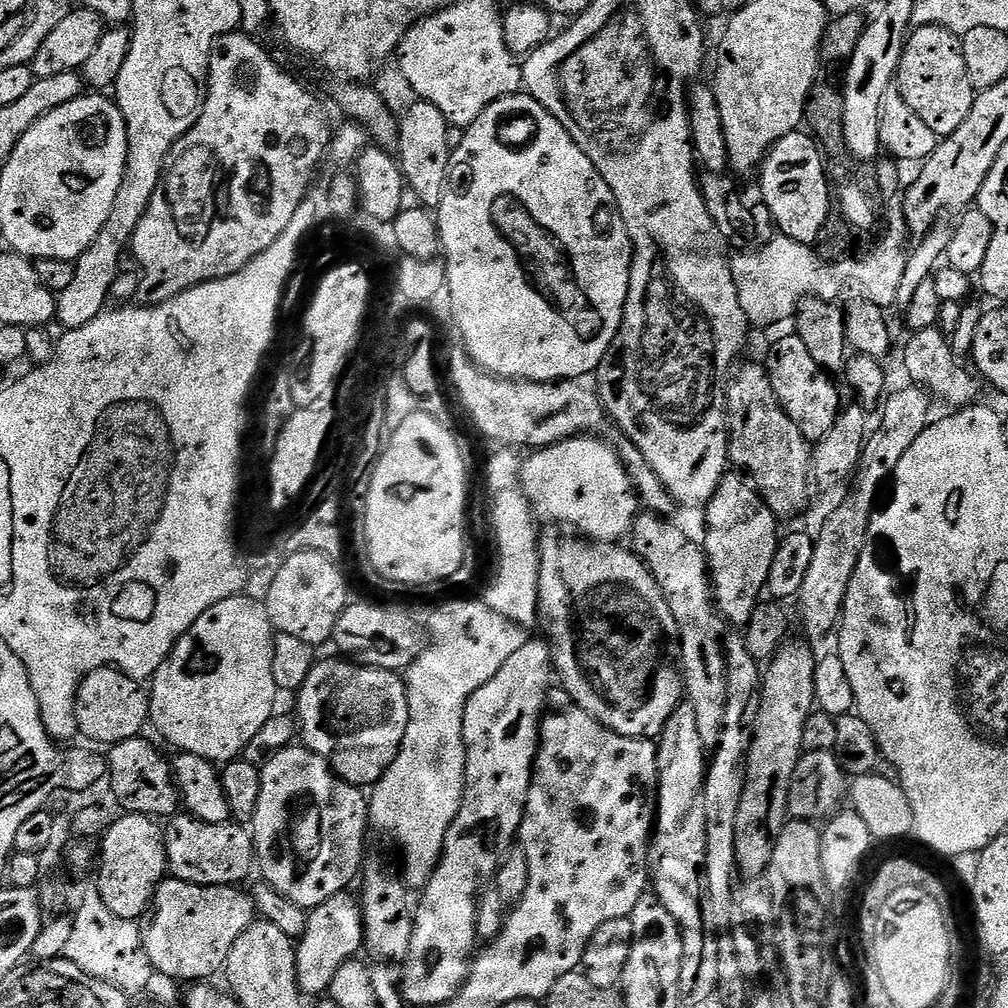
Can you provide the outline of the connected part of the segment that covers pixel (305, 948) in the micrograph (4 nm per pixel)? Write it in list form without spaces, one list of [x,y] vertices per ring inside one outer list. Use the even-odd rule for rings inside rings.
[[[351,891],[334,894],[318,907],[311,909],[306,930],[296,944],[296,980],[305,997],[325,995],[338,966],[359,957],[364,947],[364,914],[360,901]]]

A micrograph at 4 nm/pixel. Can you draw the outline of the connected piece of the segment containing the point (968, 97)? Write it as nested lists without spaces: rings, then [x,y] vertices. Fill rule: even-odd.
[[[937,24],[916,28],[907,37],[901,54],[898,88],[910,107],[922,118],[922,122],[934,130],[937,138],[954,134],[954,130],[966,122],[978,95],[966,70],[961,37]]]

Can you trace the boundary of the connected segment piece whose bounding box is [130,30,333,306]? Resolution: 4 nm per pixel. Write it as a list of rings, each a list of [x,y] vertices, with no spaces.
[[[237,30],[219,36],[212,45],[204,108],[198,122],[174,142],[150,206],[134,230],[130,254],[141,268],[140,276],[148,291],[145,305],[160,304],[196,284],[239,272],[249,260],[274,246],[278,234],[290,226],[294,210],[309,195],[312,175],[332,143],[333,129],[328,128],[328,116],[319,98],[280,68],[256,40]]]

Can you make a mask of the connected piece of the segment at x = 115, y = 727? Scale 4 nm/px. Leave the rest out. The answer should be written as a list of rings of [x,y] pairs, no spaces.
[[[95,668],[76,691],[76,722],[81,737],[89,736],[96,744],[111,746],[123,740],[135,740],[150,720],[150,696],[137,681],[116,668]]]

